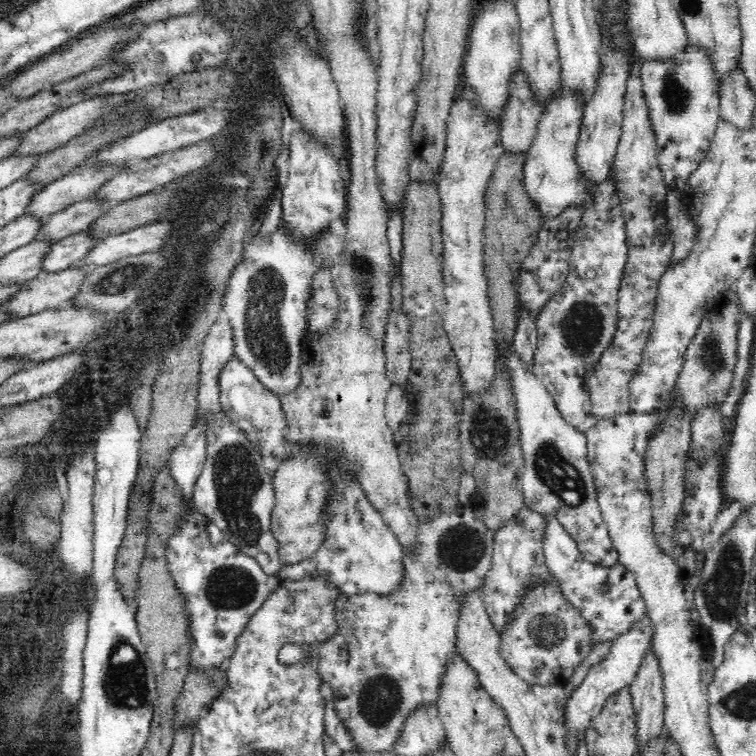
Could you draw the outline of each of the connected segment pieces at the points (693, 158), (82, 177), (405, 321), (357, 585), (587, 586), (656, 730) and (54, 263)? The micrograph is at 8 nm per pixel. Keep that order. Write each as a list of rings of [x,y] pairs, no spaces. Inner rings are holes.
[[[690,43],[681,57],[666,60],[645,60],[641,66],[640,79],[642,79],[642,90],[648,104],[650,123],[652,123],[654,135],[656,135],[658,145],[657,157],[667,191],[678,189],[678,191],[684,192],[690,175],[705,159],[706,152],[711,147],[717,131],[720,96],[716,84],[716,71],[714,71],[706,51]]]
[[[126,162],[122,166],[102,166],[102,168],[81,168],[80,172],[70,172],[62,178],[53,180],[41,189],[38,189],[30,199],[26,207],[25,214],[31,214],[34,218],[47,218],[49,215],[60,212],[68,206],[76,204],[78,201],[90,200],[95,192],[112,178],[114,173],[122,170],[126,166]]]
[[[390,310],[390,318],[386,324],[384,336],[384,352],[387,360],[387,375],[394,384],[402,387],[408,382],[411,369],[411,352],[409,347],[409,316],[405,312]]]
[[[342,477],[336,485],[330,488],[330,503],[327,507],[326,536],[322,540],[322,546],[318,552],[308,560],[296,564],[283,565],[279,570],[277,578],[282,583],[300,581],[306,577],[326,577],[338,589],[340,595],[352,596],[354,594],[366,594],[370,592],[380,596],[388,596],[390,592],[396,592],[401,588],[403,577],[405,576],[404,548],[397,539],[397,536],[384,523],[382,515],[374,509],[368,501],[368,496],[362,489],[358,480]]]
[[[556,517],[546,519],[546,538],[542,548],[549,573],[555,577],[566,600],[590,624],[592,644],[613,641],[622,633],[628,632],[629,626],[642,620],[647,614],[647,606],[634,574],[619,562],[610,568],[588,562],[581,555],[577,542],[559,522]]]
[[[650,649],[630,683],[636,720],[636,755],[650,739],[661,735],[665,720],[663,676],[656,653]]]
[[[85,231],[61,238],[50,246],[48,255],[41,262],[42,271],[60,272],[78,264],[98,240],[100,238],[91,238],[91,234]]]

